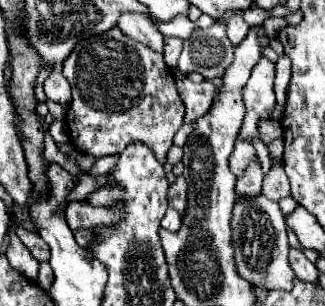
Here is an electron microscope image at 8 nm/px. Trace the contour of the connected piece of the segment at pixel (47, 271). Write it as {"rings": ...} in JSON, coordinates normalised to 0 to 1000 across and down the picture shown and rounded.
{"rings":[[[129,856],[129,863],[123,863],[123,889],[117,889],[117,915],[111,915],[111,922],[117,922],[123,941],[135,941],[135,948],[148,948],[148,935],[160,935],[160,876],[154,876],[148,856]]]}

